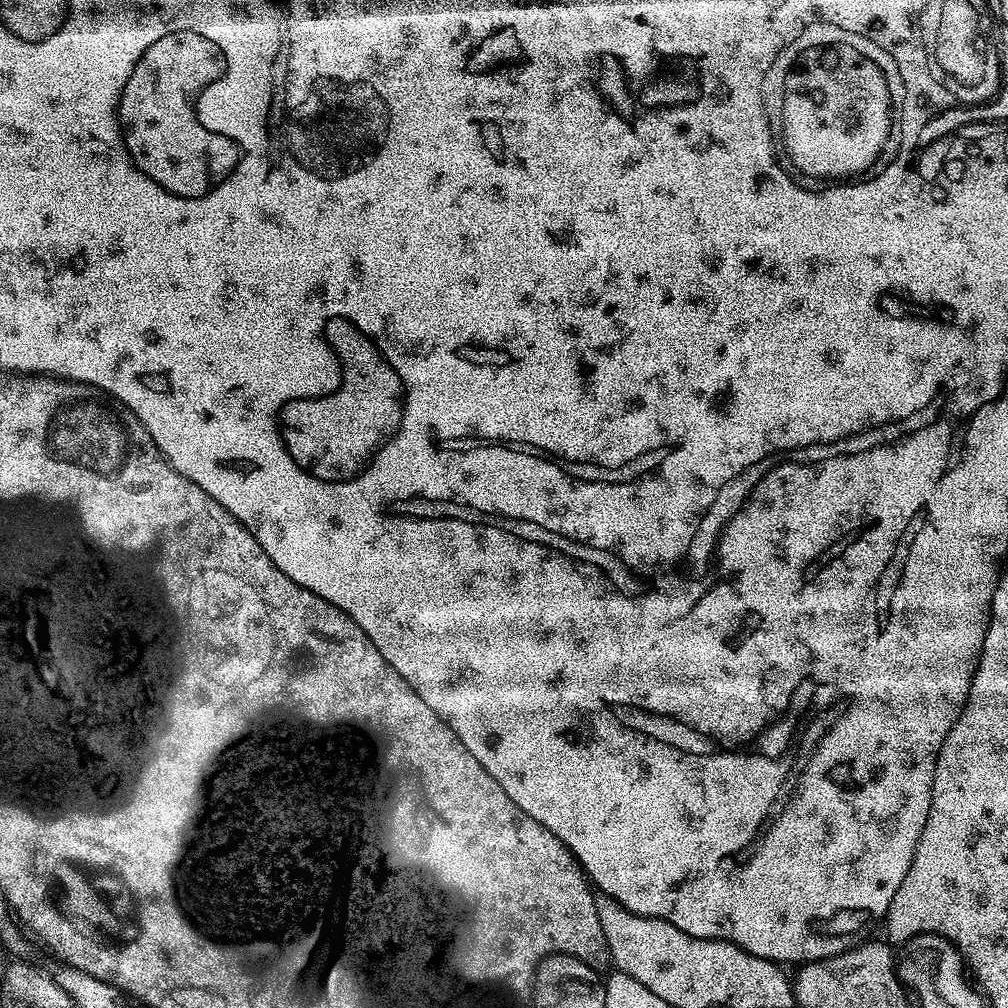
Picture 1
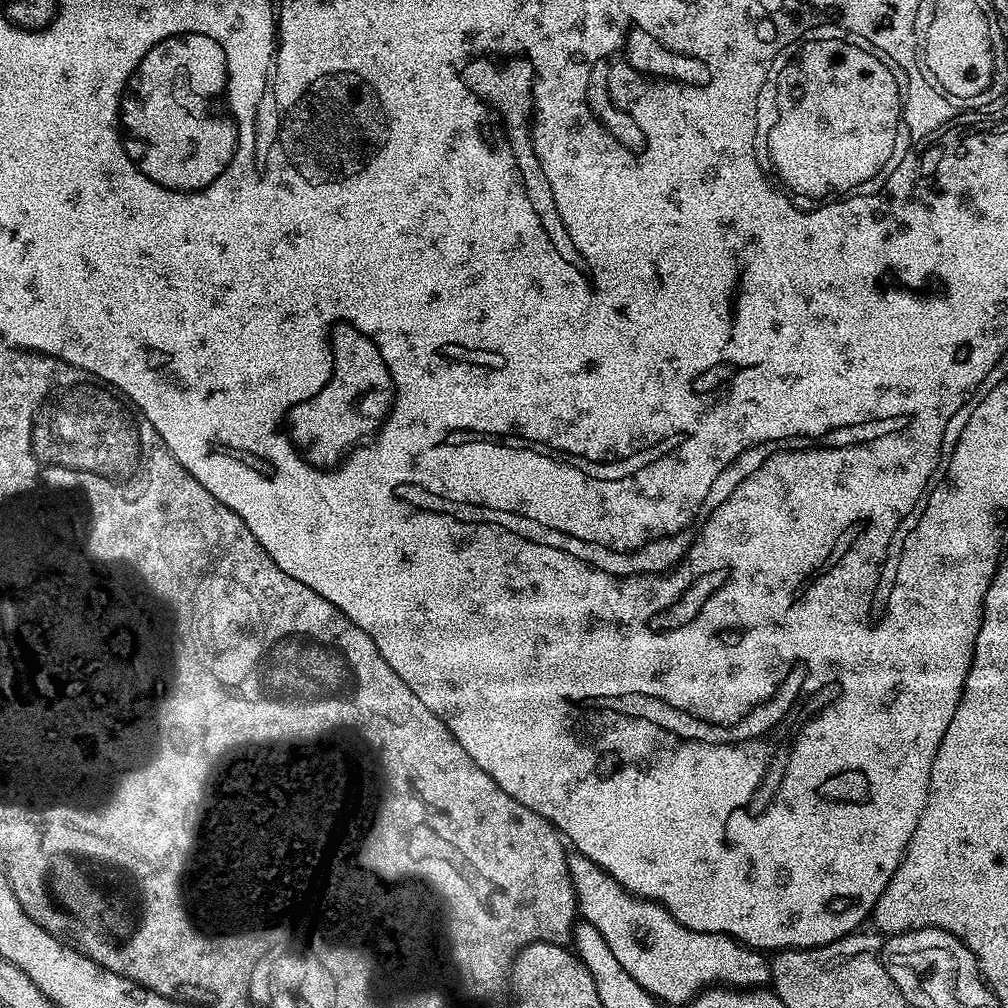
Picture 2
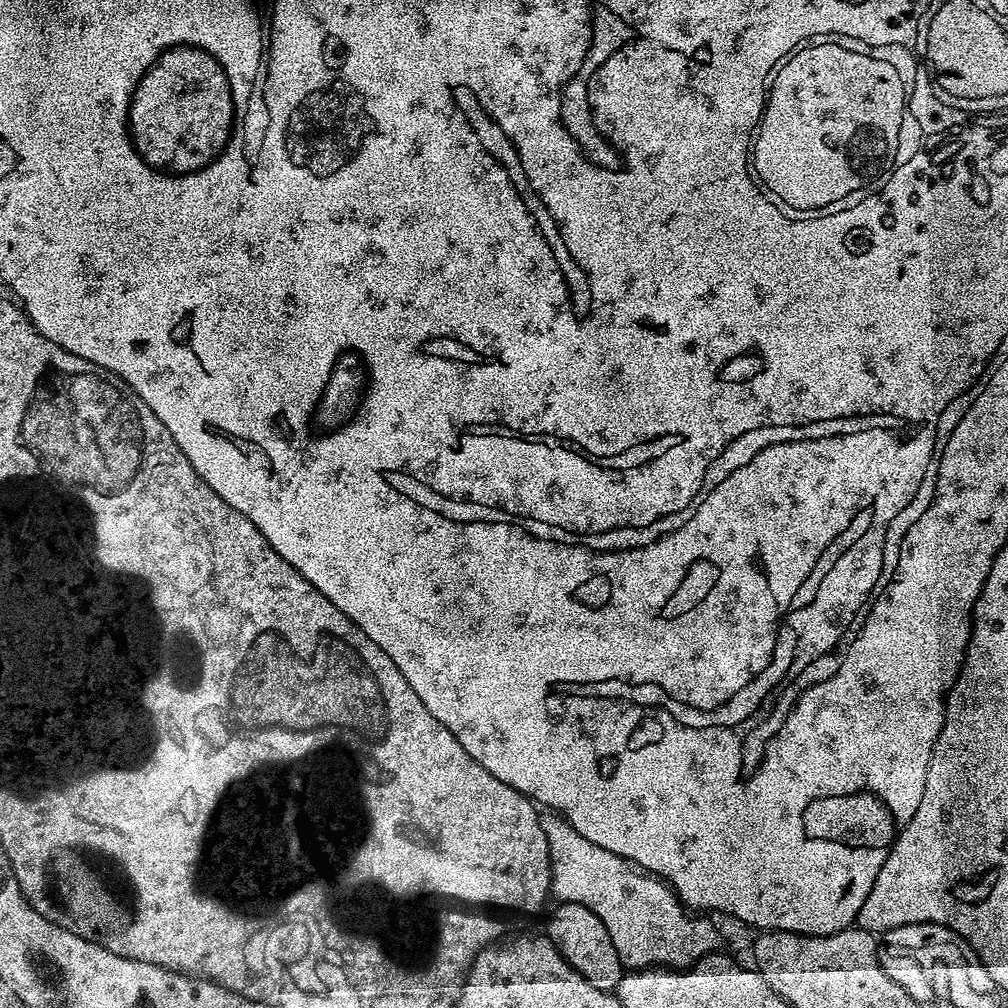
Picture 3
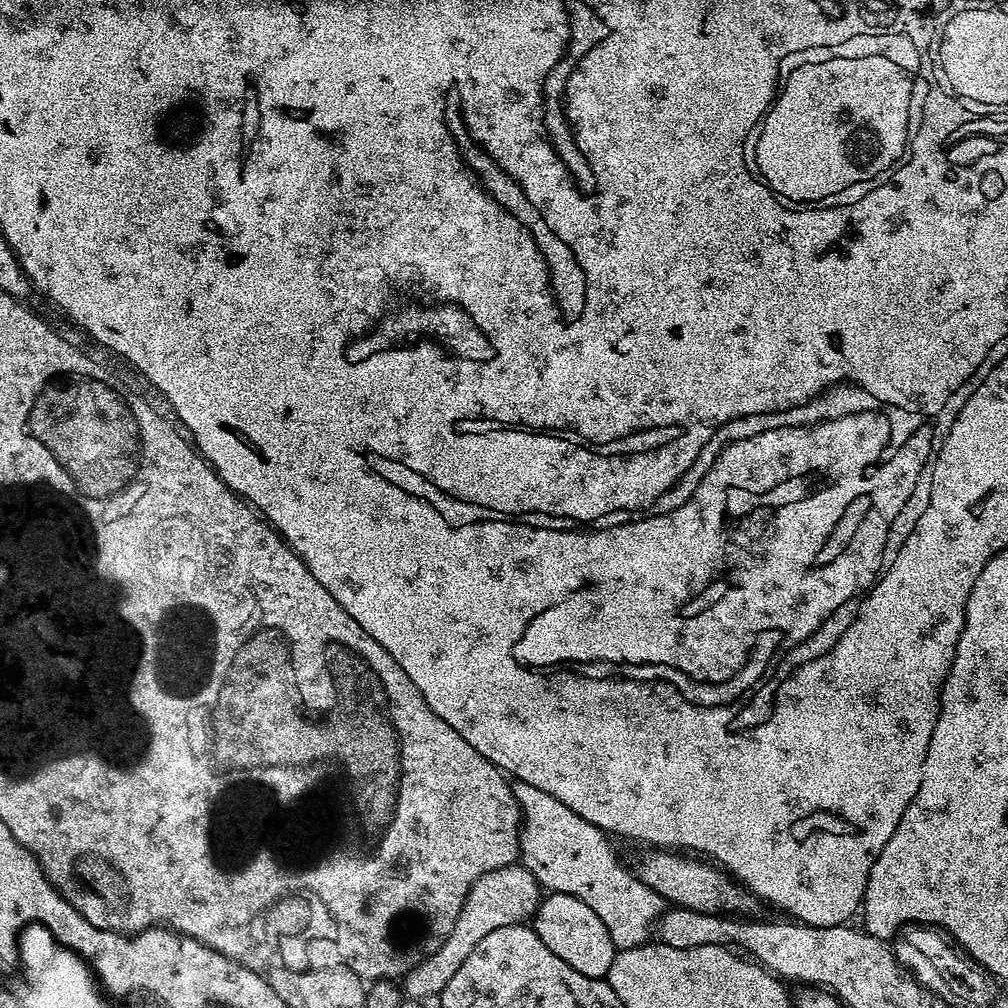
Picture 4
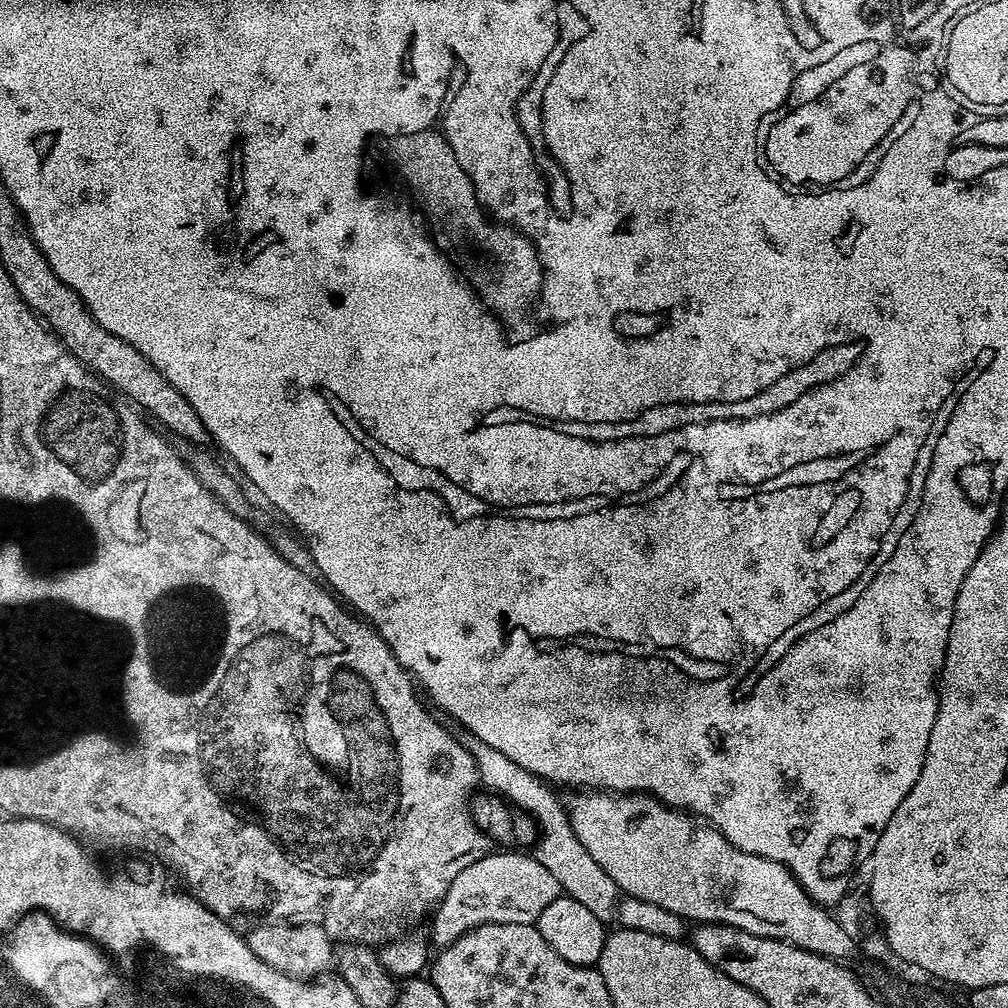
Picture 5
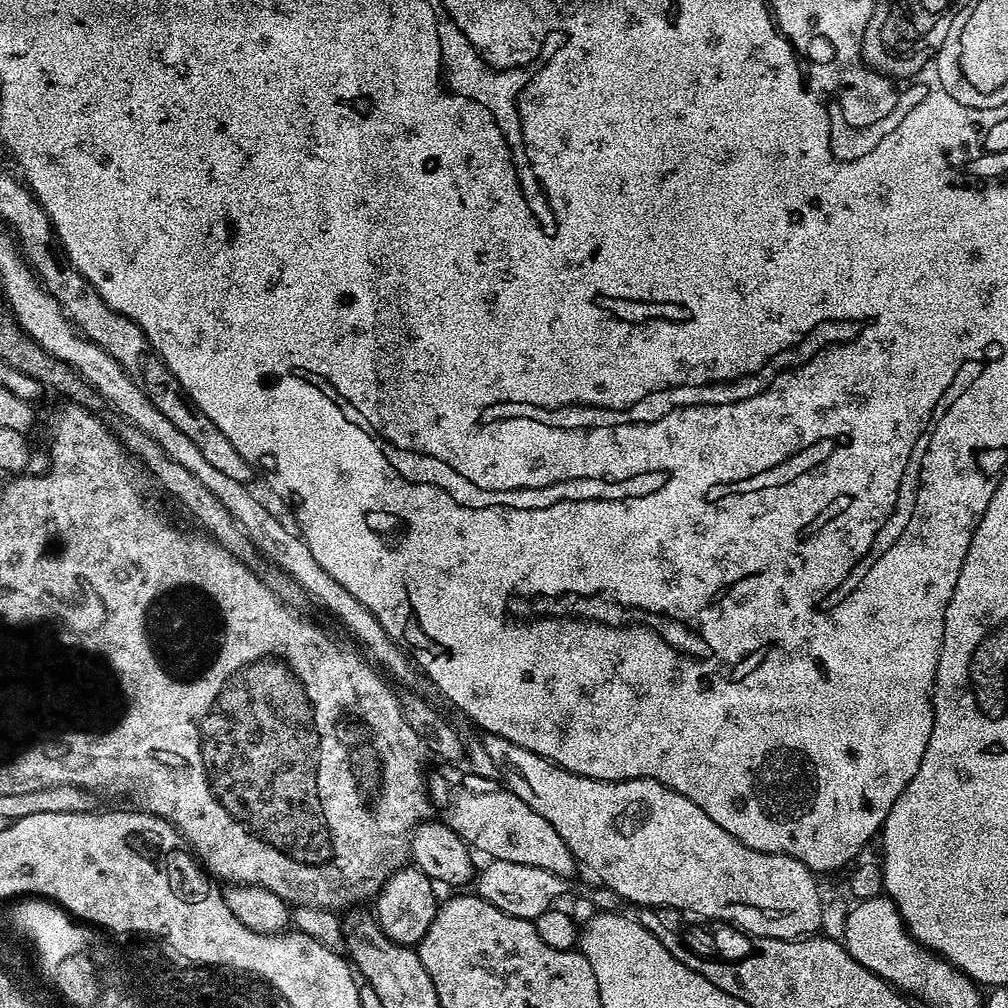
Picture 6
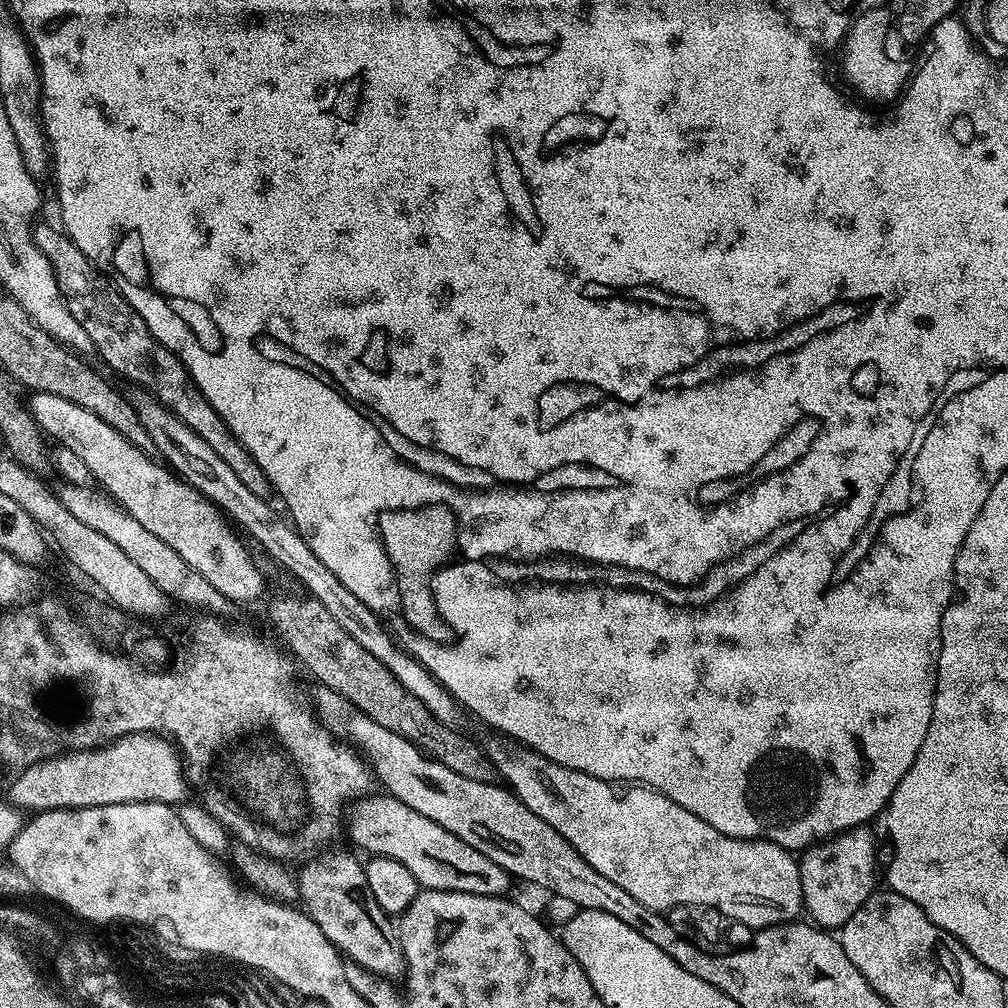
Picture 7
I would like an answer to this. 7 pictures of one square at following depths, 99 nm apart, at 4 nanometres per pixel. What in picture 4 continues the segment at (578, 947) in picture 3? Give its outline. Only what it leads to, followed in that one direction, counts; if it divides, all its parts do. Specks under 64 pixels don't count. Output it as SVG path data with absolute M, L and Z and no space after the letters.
M548 892L537 906L534 927L538 938L542 938L542 942L546 942L546 946L566 962L566 966L574 966L574 970L578 970L578 974L586 974L586 978L602 980L607 977L618 949L610 938L610 930L602 926L598 914L594 914L586 902L570 898L570 894Z

